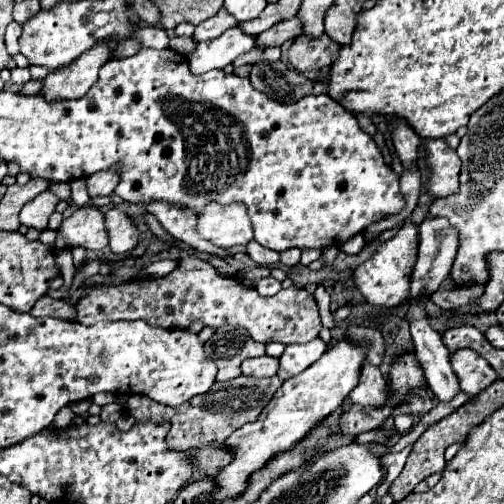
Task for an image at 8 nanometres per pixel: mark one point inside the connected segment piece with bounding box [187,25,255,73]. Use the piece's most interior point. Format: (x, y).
(215, 54)

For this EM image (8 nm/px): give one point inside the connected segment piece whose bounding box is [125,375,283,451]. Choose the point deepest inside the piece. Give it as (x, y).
(228, 406)

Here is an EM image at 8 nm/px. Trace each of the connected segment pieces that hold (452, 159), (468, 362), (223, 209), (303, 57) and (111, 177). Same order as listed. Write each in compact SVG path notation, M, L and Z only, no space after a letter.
M421 139L421 147L425 149L425 159L429 163L429 179L425 185L427 191L433 197L455 193L461 171L461 159L455 149L451 149L443 139Z
M457 349L449 361L459 379L461 389L471 397L481 393L487 385L493 383L493 379L497 379L493 367L471 349Z
M207 203L197 217L197 233L209 243L225 249L233 245L247 245L253 239L251 221L243 203Z
M321 35L317 41L299 37L289 49L289 63L299 73L319 71L323 67L329 67L337 59L339 51L341 47L327 35Z
M113 169L105 173L93 173L85 181L87 181L89 197L103 197L103 195L111 195L113 189L117 187L117 173L113 173Z

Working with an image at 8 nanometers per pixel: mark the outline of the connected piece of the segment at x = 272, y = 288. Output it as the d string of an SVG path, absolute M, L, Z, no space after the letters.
M265 277L265 279L261 279L261 281L257 283L255 289L257 289L261 295L269 297L269 295L275 295L275 293L281 289L281 283L279 283L277 279L273 279L273 277Z

